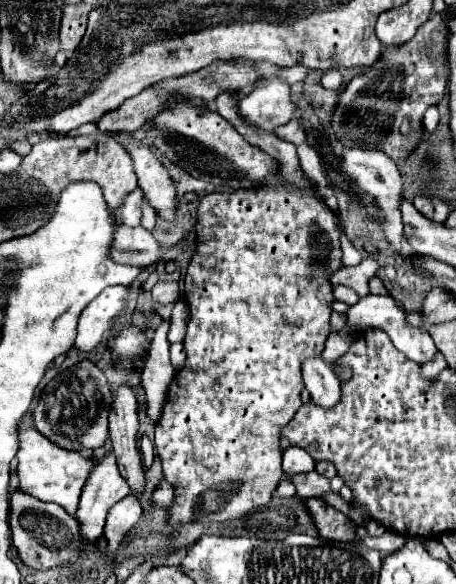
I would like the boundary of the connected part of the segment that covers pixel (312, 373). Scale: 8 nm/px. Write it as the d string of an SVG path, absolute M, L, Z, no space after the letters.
M320 356L308 358L302 364L302 378L316 406L334 408L340 402L340 382L330 370L330 364Z

